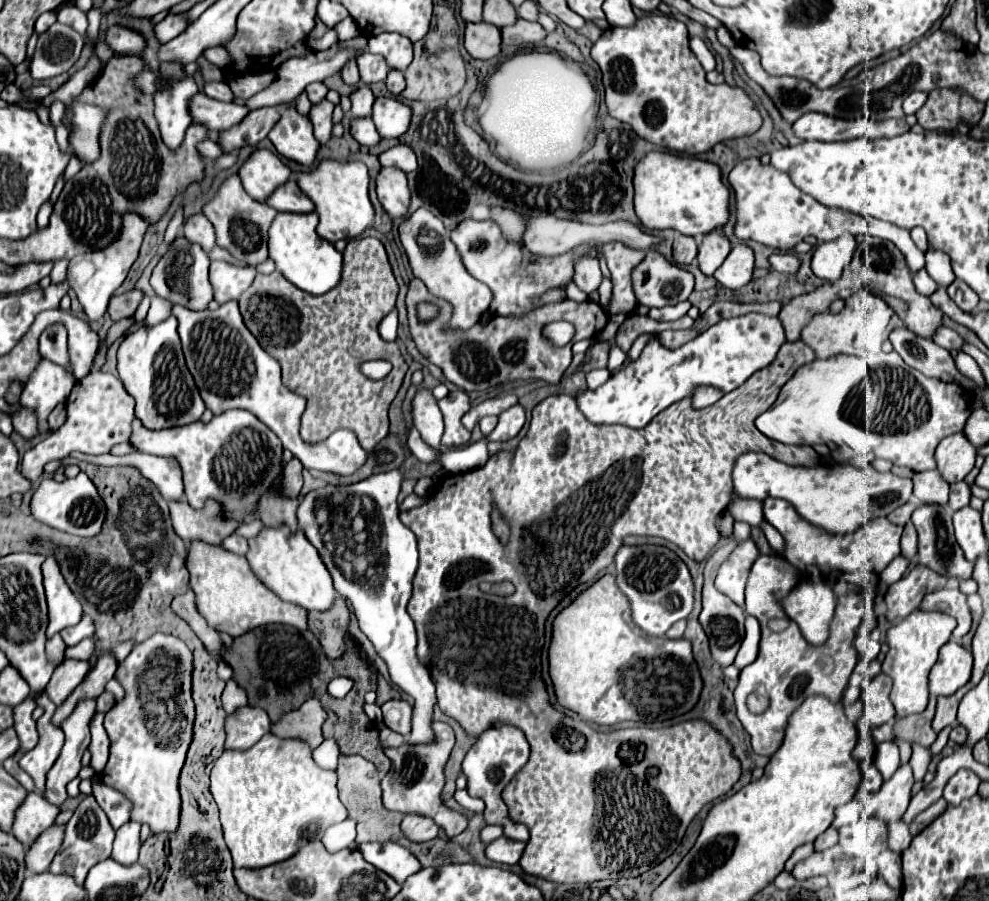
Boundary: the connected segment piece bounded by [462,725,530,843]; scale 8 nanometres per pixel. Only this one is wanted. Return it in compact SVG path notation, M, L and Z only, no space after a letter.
M500 725L500 727L490 727L488 731L484 731L478 741L470 747L470 751L464 757L462 763L462 771L468 779L468 793L470 797L480 797L486 803L486 810L484 810L484 817L489 825L502 825L504 827L504 835L508 839L514 841L528 841L528 829L524 825L512 823L508 817L508 809L502 801L502 791L504 787L512 781L512 777L528 763L530 757L530 745L524 737L524 733L516 727L510 725Z

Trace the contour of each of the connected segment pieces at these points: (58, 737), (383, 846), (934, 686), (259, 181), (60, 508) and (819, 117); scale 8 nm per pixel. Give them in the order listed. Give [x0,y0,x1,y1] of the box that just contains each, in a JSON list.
[[20,711,64,793],[358,843,418,883],[930,641,972,695],[240,149,290,203],[30,473,106,537],[792,113,910,141]]

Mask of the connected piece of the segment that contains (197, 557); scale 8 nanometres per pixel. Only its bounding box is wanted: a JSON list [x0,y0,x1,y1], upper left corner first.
[188,543,308,637]

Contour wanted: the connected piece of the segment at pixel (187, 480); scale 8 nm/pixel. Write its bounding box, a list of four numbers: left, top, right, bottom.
[130,409,284,523]

